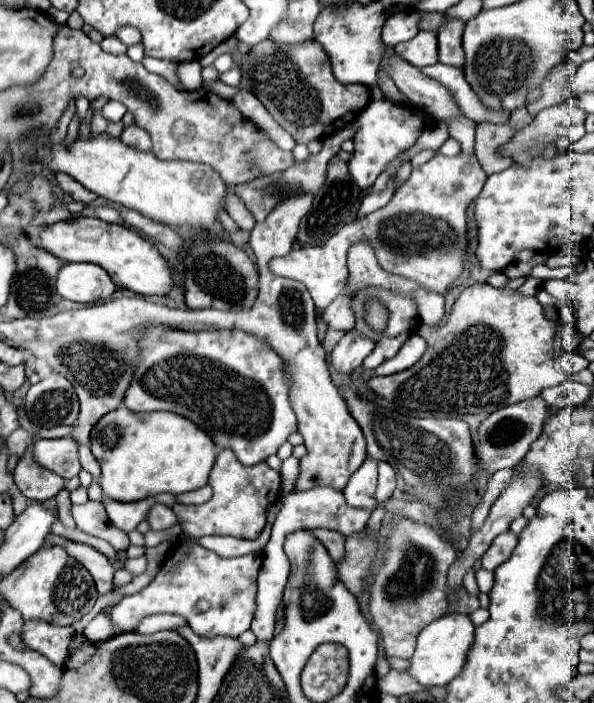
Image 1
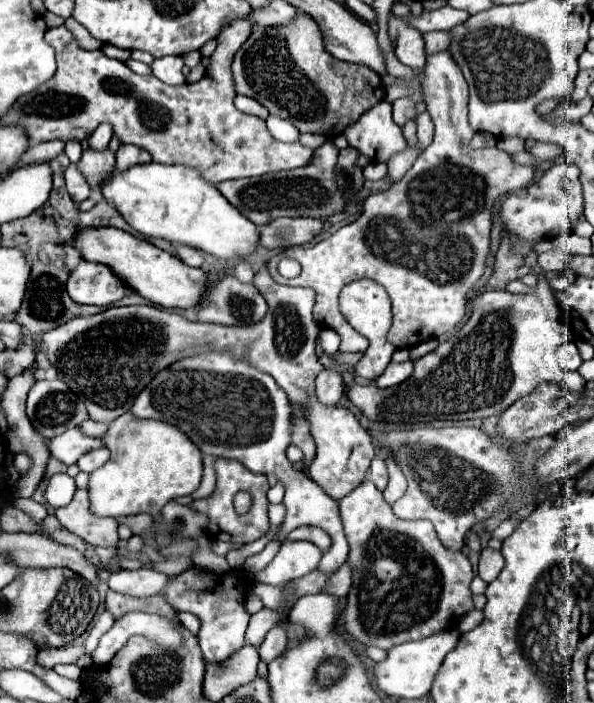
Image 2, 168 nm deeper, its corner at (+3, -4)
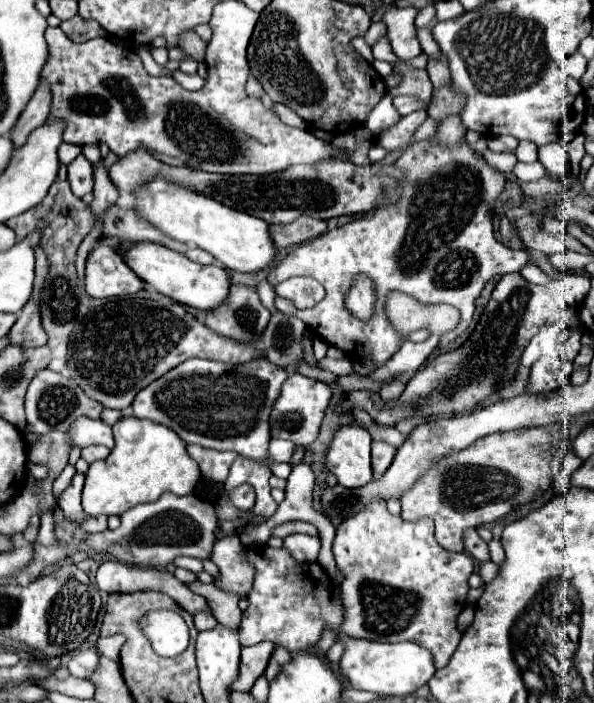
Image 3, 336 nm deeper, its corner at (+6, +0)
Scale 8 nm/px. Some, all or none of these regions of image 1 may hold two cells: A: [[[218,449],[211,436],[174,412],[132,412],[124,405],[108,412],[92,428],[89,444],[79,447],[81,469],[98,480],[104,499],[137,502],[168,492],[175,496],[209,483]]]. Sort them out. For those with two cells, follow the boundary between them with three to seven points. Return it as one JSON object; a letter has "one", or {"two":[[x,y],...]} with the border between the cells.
{"A":{"two":[[89,442],[91,453],[100,464],[98,479]]}}

